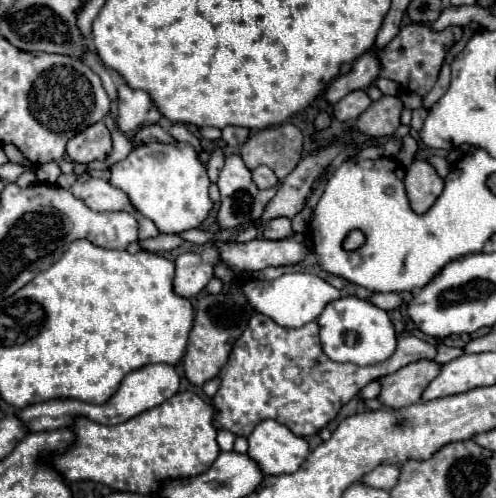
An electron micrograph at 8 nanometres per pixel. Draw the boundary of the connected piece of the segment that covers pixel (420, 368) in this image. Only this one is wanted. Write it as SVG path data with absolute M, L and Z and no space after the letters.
M417 361L399 369L393 375L381 377L381 393L377 399L391 409L401 409L419 403L421 393L439 375L439 369L441 365L435 361Z

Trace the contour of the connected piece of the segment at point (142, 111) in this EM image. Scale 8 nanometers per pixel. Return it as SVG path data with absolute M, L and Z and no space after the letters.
M125 83L117 85L117 129L123 133L133 133L139 127L153 125L161 119L161 113L151 103L145 91L131 89Z

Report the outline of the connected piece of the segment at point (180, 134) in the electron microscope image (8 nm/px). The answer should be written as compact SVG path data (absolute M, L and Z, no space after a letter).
M175 123L175 125L171 125L169 127L169 133L177 139L177 141L185 141L185 143L191 143L195 149L197 149L197 153L201 153L203 151L203 147L201 147L201 141L199 141L199 137L195 137L185 125L181 125L181 123Z

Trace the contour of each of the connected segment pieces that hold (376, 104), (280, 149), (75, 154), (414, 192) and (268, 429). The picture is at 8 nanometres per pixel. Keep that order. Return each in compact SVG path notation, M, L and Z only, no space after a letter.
M381 97L379 101L373 101L365 113L359 115L359 119L351 125L351 131L363 133L367 137L389 137L401 125L401 109L403 103L397 97Z
M291 123L257 131L241 147L241 159L251 171L259 165L267 165L279 181L283 181L297 167L301 155L303 135Z
M95 123L75 135L67 143L67 155L81 165L89 165L91 161L103 161L111 153L111 131L105 127L105 123Z
M413 161L405 175L405 189L415 213L427 213L443 191L443 179L427 161Z
M271 419L261 421L247 441L249 459L253 459L265 475L295 473L309 453L303 437L295 437L285 425Z

